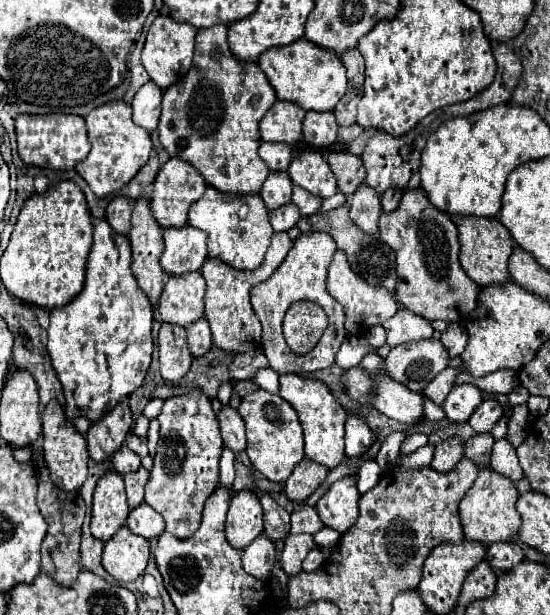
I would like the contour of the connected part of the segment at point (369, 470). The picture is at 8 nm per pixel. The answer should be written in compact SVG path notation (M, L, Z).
M367 458L361 466L359 466L359 472L357 472L357 488L361 494L365 494L367 490L371 490L381 478L381 468L377 464L375 458Z

